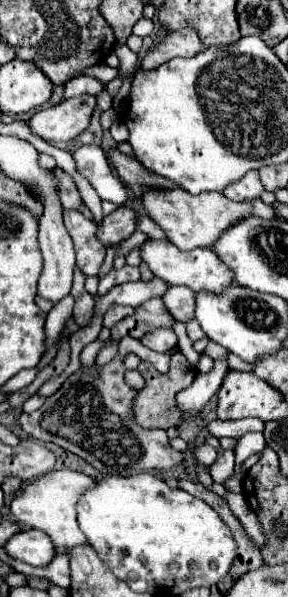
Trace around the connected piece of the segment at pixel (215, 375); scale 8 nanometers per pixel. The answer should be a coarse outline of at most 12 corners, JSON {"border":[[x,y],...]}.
{"border":[[227,357],[197,375],[177,395],[181,411],[197,417],[229,371]]}

